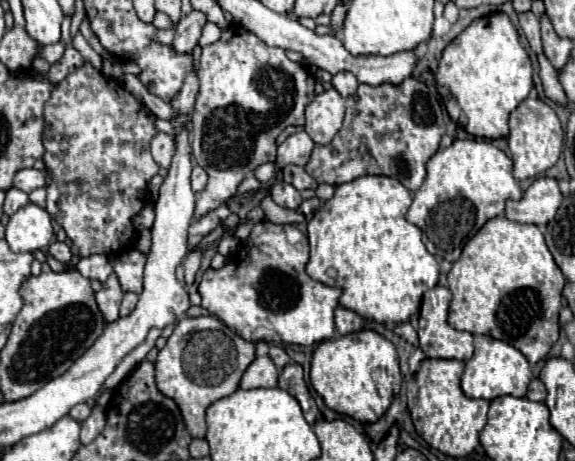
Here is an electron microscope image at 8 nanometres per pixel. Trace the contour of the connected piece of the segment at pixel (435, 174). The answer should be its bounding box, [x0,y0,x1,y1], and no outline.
[406,140,522,262]

